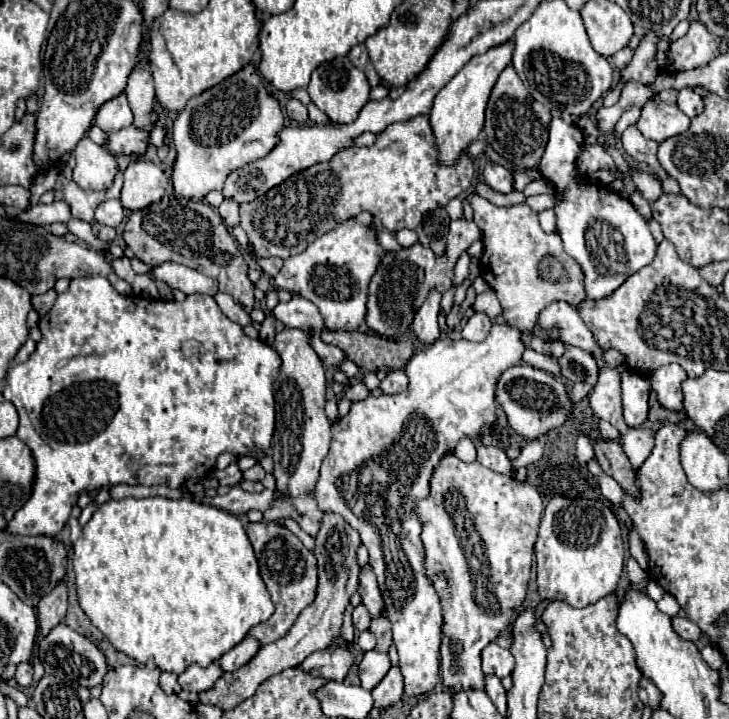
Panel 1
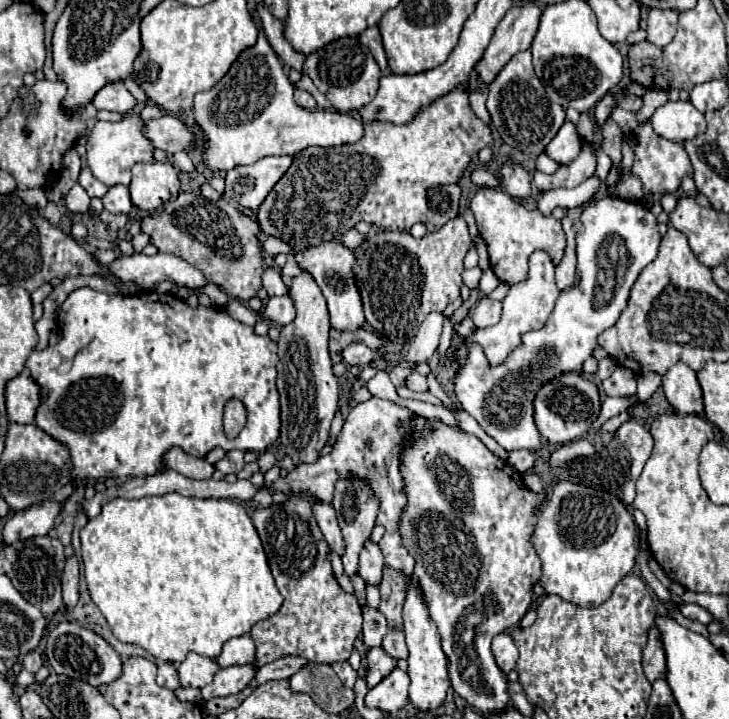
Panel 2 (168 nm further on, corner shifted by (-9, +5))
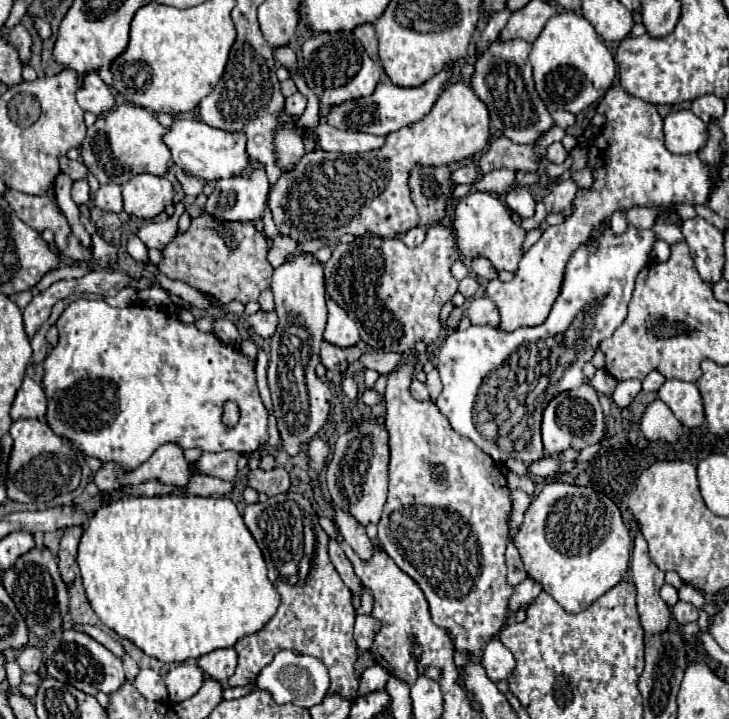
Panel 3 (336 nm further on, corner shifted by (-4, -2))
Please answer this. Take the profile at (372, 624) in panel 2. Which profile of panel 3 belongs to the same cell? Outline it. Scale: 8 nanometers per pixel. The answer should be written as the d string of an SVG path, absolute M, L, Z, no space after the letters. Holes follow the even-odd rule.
M356 616L354 638L356 638L356 644L358 644L358 652L370 650L376 630L378 630L378 622L372 616Z

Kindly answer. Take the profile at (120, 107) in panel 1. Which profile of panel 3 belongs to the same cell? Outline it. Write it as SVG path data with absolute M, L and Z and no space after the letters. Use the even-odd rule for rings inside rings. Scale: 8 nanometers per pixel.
M90 72L82 78L76 98L78 98L78 104L82 110L88 110L96 116L108 112L114 106L114 98L112 98L110 88L100 80L100 76L96 72Z

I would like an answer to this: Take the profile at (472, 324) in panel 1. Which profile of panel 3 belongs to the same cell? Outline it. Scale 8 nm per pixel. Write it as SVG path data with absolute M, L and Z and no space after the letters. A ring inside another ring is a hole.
M484 296L484 298L474 298L468 306L468 318L472 324L492 324L498 326L500 324L500 314L496 304Z

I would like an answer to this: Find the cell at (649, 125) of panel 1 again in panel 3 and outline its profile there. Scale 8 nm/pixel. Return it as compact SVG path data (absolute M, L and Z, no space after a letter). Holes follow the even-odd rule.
M680 110L664 118L664 136L672 154L692 154L706 146L706 124L692 110Z

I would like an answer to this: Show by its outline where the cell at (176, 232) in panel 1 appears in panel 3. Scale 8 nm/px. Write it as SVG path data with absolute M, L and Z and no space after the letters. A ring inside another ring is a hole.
M206 214L192 220L186 234L178 234L164 250L164 260L158 264L170 280L180 280L194 290L216 298L220 304L238 300L242 304L258 300L262 290L270 288L272 264L266 260L268 240L254 228L252 222L220 222Z

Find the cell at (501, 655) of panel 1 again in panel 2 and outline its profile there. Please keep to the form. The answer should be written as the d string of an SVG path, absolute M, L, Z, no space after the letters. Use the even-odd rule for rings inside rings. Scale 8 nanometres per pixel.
M499 633L495 639L493 639L493 655L495 655L495 661L499 665L499 669L507 675L511 669L515 669L517 665L517 659L519 659L519 651L517 651L517 645L513 643L511 635L509 633Z

